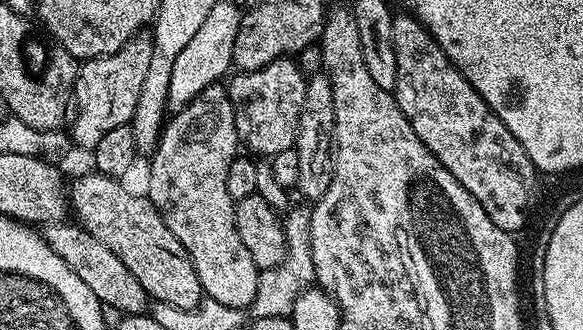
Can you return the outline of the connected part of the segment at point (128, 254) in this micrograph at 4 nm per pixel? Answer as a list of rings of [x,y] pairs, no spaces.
[[[94,170],[88,172],[88,176],[79,176],[69,184],[69,208],[79,227],[86,228],[89,234],[93,234],[93,238],[97,238],[97,242],[105,242],[105,246],[109,246],[109,250],[113,250],[113,254],[117,254],[121,262],[129,266],[129,274],[133,274],[133,278],[141,282],[148,297],[154,298],[158,303],[168,304],[181,310],[198,308],[205,299],[205,293],[197,278],[197,270],[193,270],[193,262],[181,246],[177,234],[173,234],[169,226],[165,226],[157,206],[153,206],[153,202],[146,194],[139,193],[138,196],[137,193],[130,192],[123,185],[122,179],[106,176]]]

